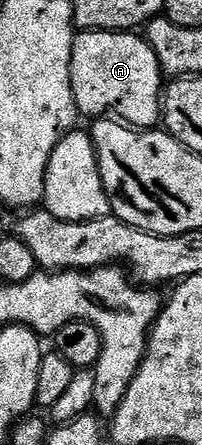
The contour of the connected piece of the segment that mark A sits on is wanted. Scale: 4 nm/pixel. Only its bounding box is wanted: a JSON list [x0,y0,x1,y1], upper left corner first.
[72,31,164,130]

